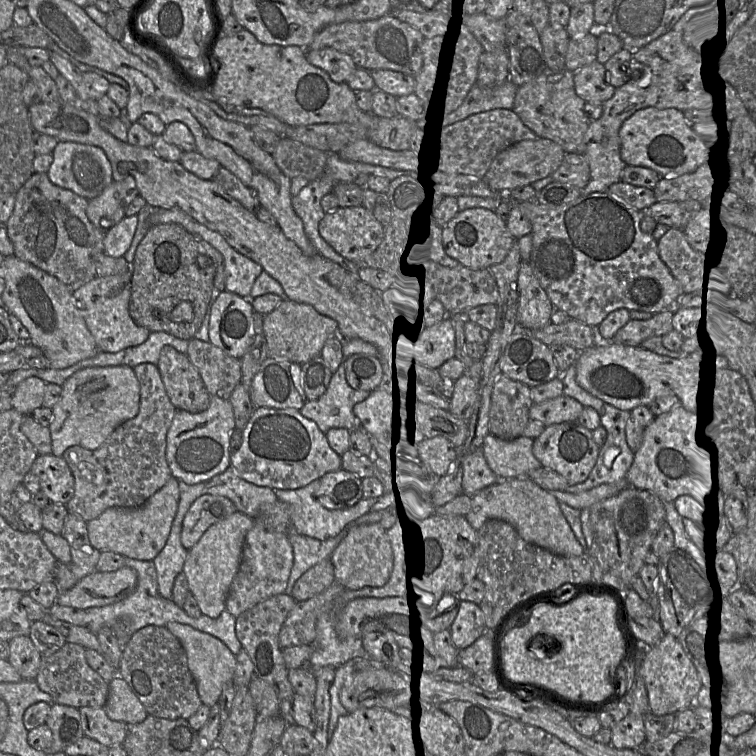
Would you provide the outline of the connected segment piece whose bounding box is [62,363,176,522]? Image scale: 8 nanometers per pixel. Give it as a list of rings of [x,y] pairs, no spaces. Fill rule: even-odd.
[[[141,363],[134,368],[140,386],[140,405],[135,417],[119,425],[97,449],[71,446],[62,458],[74,480],[73,497],[65,505],[68,513],[88,522],[107,508],[136,508],[173,477],[166,460],[166,437],[176,408],[172,405],[155,364]]]

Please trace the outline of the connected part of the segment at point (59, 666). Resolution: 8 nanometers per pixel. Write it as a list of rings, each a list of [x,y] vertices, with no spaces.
[[[66,642],[55,653],[47,657],[41,657],[35,681],[43,692],[52,696],[55,704],[74,708],[103,708],[105,705],[109,684],[87,664],[84,649],[79,644]]]

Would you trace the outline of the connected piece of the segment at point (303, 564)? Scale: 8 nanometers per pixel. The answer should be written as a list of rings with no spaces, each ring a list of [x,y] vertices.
[[[295,532],[288,534],[293,549],[293,566],[288,578],[285,592],[291,595],[297,579],[318,562],[330,558],[333,551],[344,537],[344,532],[326,540],[317,540]]]

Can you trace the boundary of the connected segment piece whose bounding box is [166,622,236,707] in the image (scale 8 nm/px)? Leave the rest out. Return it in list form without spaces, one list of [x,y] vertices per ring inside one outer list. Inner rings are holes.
[[[168,622],[166,628],[180,641],[186,652],[188,667],[195,680],[201,702],[209,707],[218,703],[224,685],[232,682],[236,669],[236,655],[218,638],[189,625]]]

